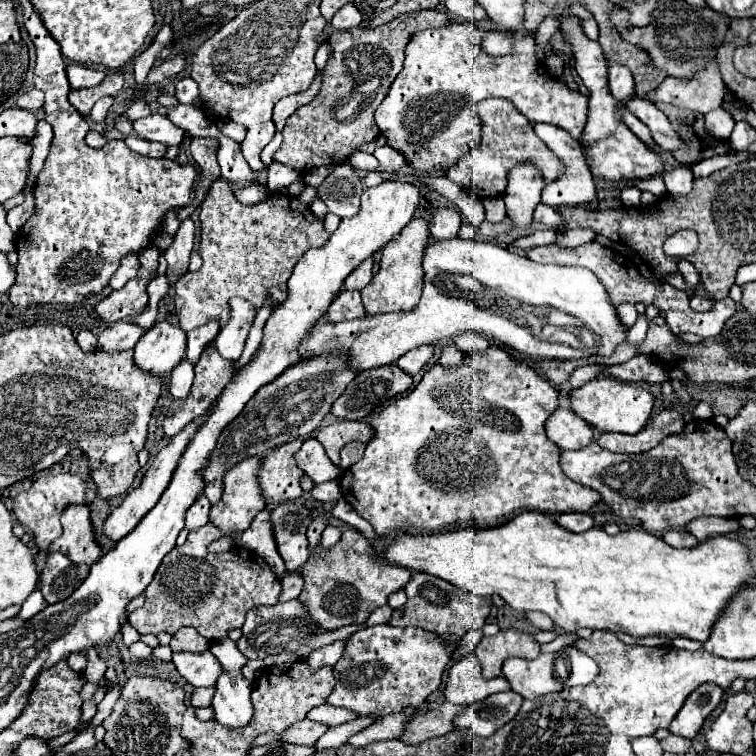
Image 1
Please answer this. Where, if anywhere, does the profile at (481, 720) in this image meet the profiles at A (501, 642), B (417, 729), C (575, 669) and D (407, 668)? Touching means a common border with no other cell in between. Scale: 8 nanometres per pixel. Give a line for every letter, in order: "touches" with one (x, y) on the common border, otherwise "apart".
A: apart
B: touches (458, 714)
C: touches (517, 693)
D: apart

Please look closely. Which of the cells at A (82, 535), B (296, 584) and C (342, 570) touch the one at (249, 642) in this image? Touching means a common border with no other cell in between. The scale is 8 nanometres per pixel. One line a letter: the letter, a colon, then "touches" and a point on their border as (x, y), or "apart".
A: apart
B: touches (288, 600)
C: touches (309, 614)

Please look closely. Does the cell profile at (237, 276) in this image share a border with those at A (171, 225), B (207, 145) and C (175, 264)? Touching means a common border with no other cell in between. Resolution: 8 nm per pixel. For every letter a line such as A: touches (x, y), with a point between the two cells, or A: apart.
A: apart
B: touches (207, 189)
C: touches (179, 277)

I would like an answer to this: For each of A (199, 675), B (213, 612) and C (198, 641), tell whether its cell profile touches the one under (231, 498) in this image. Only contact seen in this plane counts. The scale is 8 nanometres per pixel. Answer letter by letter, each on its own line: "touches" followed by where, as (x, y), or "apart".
A: apart
B: touches (217, 526)
C: apart

